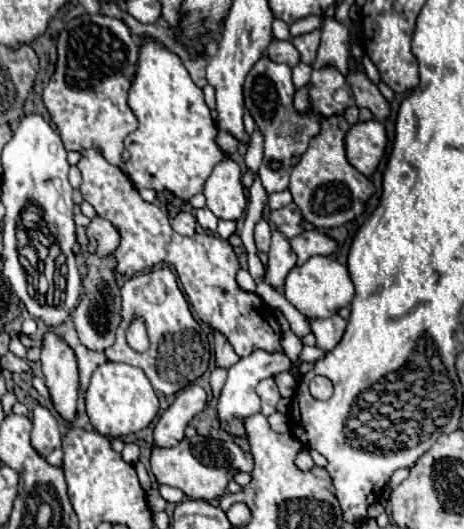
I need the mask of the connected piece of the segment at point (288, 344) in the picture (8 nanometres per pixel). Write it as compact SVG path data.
M291 330L285 332L281 344L283 344L283 350L285 350L285 354L289 356L289 360L295 362L297 356L301 354L301 350L303 350L303 344L301 344L301 340L295 336L295 332L291 332Z

